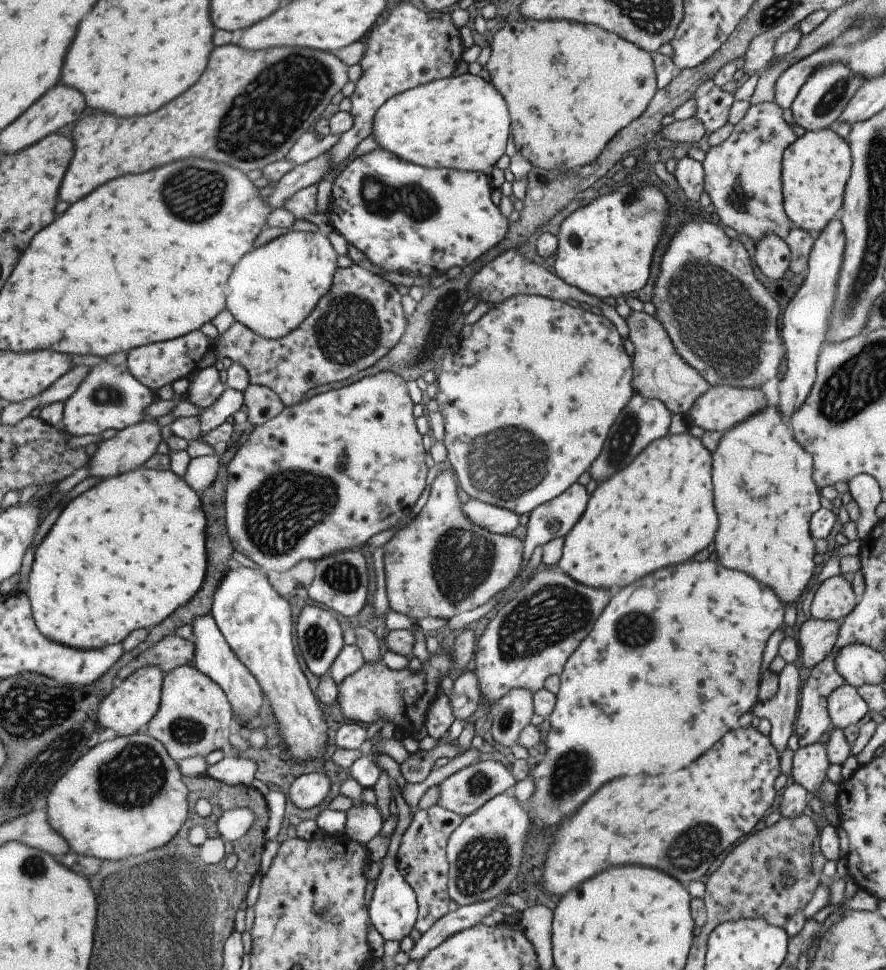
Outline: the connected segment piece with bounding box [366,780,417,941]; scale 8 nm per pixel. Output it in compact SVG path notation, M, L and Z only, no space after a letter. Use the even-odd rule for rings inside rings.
M389 780L389 789L394 799L397 810L396 825L389 837L389 844L385 856L381 858L379 876L375 878L375 886L369 904L367 904L367 912L369 923L381 935L384 941L401 941L409 935L411 929L414 928L416 922L417 904L415 894L409 887L409 884L403 880L401 874L397 871L395 856L401 836L411 824L412 813L410 813L409 806L404 802L404 799L395 788L395 781Z

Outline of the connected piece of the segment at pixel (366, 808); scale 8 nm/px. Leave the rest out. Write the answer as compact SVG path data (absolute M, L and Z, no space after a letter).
M362 803L351 806L345 812L343 835L355 843L365 846L381 832L382 820L379 810L372 804Z

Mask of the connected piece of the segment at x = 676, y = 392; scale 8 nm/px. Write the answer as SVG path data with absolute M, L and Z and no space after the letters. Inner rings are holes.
M631 311L625 318L625 323L629 327L627 328L628 340L634 347L630 358L634 393L639 394L643 399L659 400L669 413L684 416L695 400L710 388L710 385L679 357L665 330L654 316L649 316L642 311Z

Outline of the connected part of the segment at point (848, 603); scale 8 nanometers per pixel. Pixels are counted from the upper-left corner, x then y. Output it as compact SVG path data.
M843 576L827 578L815 590L809 613L811 619L841 620L858 604L858 598Z

